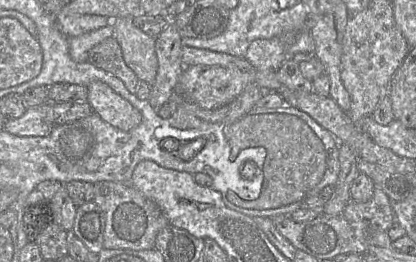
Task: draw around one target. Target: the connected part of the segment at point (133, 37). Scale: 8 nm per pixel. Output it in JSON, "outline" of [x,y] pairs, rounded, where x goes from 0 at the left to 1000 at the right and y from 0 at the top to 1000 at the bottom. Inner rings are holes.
{"outline":[[[315,65],[269,76],[274,137],[293,187],[305,252],[322,271],[334,305],[368,328],[377,267],[375,145],[327,103]]]}

